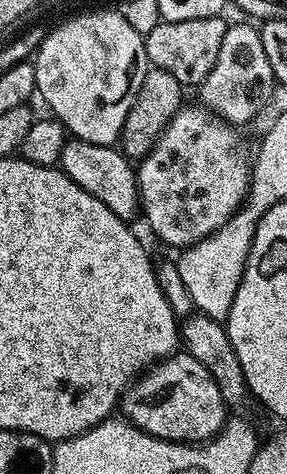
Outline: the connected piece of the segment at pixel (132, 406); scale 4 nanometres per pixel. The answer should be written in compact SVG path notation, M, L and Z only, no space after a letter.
M174 352L173 356L157 362L151 369L145 370L130 384L121 395L120 412L144 433L155 435L167 443L204 443L216 435L227 420L227 406L223 395L219 395L219 387L215 387L215 379L211 379L211 371L199 363L190 353Z

